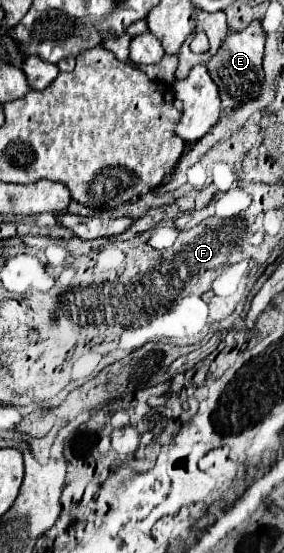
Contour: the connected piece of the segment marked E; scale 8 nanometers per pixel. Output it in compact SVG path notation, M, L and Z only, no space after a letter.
M254 20L254 22L250 22L248 28L238 30L238 32L230 32L224 38L218 54L212 56L210 62L206 64L210 78L214 80L214 84L218 84L224 112L230 112L234 106L260 96L262 82L264 82L264 72L262 72L264 40L266 40L266 36L264 36L262 24L258 20Z

